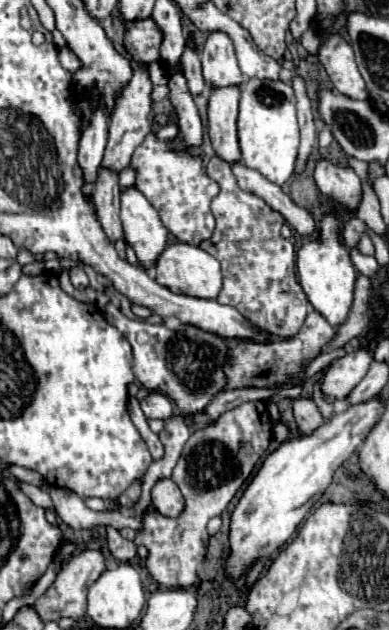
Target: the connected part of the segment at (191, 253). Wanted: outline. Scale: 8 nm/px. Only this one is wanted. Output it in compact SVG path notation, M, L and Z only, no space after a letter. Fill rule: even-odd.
M174 243L168 245L156 261L156 281L174 293L200 297L200 299L216 299L222 289L222 271L220 271L220 263L200 247Z

